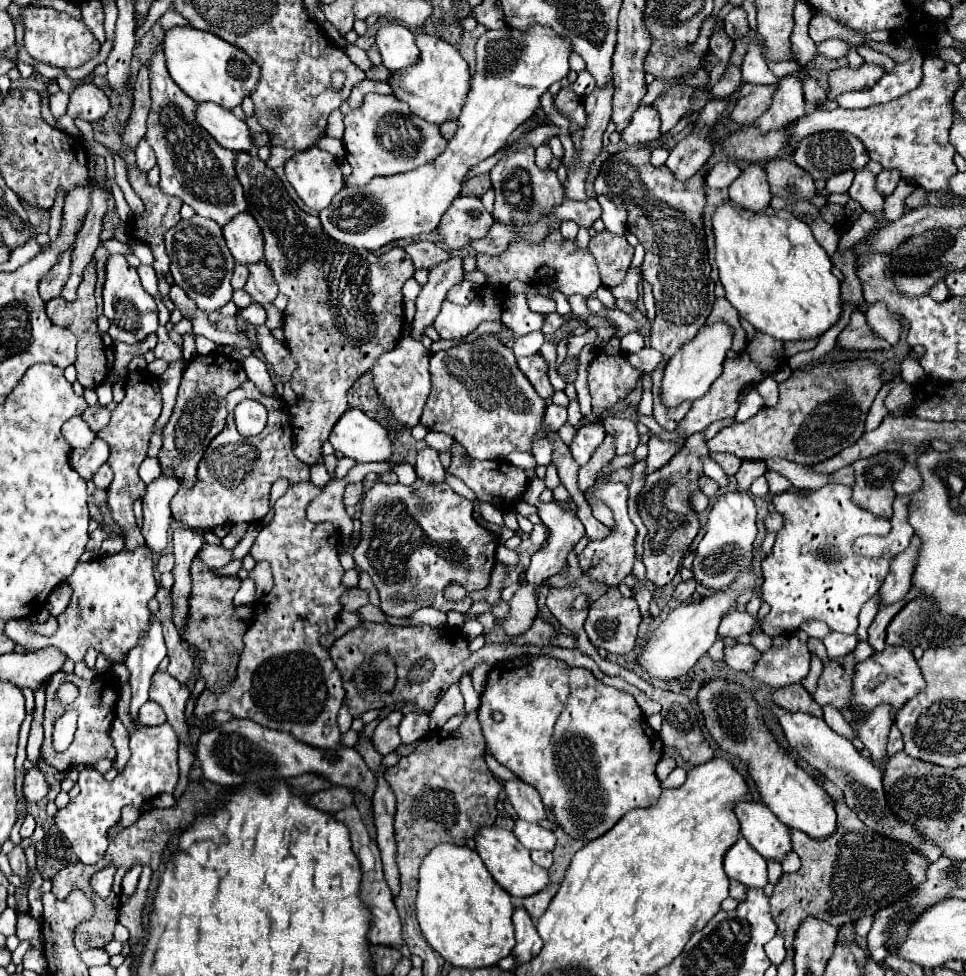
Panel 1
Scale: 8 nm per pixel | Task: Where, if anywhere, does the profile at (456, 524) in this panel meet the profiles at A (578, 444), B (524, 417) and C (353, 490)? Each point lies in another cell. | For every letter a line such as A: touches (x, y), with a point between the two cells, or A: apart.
A: apart
B: apart
C: touches (363, 494)

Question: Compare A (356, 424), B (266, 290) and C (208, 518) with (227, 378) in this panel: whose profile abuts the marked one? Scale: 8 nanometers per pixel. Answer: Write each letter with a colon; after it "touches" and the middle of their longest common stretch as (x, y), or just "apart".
A: apart
B: apart
C: touches (213, 438)

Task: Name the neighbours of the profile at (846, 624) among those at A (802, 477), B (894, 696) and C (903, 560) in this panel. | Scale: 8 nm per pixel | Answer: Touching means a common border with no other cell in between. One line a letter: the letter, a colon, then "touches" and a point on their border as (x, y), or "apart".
A: touches (821, 488)
B: apart
C: touches (885, 576)

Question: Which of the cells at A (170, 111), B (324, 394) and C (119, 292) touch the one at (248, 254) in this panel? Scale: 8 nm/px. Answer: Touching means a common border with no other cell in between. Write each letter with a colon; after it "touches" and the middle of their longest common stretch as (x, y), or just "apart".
A: touches (234, 217)
B: touches (260, 230)
C: apart

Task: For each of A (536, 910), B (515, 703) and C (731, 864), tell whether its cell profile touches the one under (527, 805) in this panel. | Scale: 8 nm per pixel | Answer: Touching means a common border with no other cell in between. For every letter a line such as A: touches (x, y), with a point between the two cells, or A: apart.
A: apart
B: touches (537, 793)
C: apart

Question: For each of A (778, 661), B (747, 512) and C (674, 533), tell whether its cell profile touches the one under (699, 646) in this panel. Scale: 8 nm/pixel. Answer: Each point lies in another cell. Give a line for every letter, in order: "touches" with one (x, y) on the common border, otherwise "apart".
A: apart
B: touches (734, 579)
C: apart

